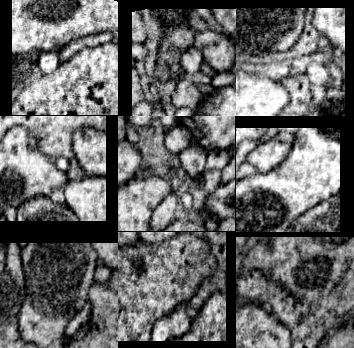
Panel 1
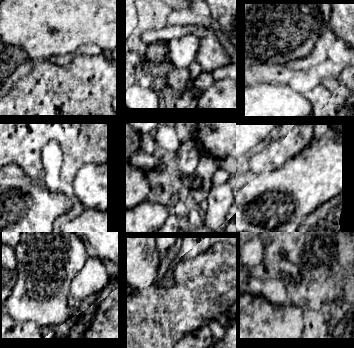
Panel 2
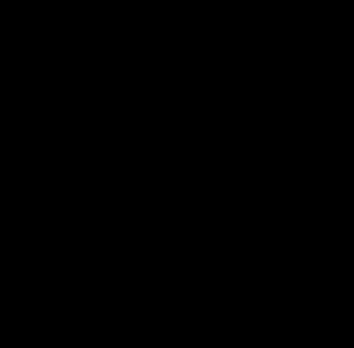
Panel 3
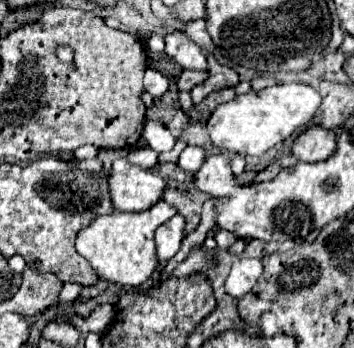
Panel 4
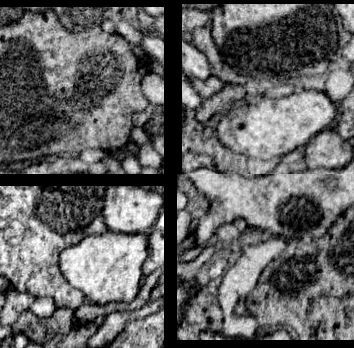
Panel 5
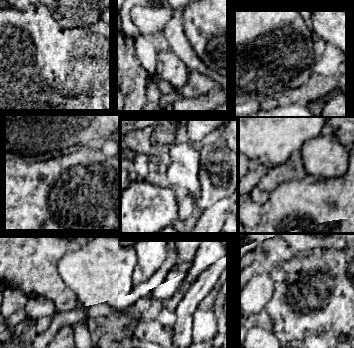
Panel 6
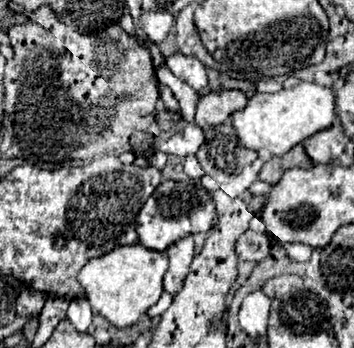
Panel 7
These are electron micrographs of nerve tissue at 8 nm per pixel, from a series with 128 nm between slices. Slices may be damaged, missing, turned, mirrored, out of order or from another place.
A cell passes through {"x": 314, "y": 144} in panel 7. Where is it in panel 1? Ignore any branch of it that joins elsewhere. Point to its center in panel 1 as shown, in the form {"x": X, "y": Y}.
{"x": 271, "y": 153}

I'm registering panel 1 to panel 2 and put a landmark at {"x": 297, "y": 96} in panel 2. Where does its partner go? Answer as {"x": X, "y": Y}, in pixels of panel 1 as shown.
{"x": 286, "y": 95}

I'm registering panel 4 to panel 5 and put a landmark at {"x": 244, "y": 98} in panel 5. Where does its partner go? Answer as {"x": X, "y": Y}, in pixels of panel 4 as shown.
{"x": 240, "y": 94}

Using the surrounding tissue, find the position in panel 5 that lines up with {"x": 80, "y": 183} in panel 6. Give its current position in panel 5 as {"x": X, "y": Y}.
{"x": 73, "y": 194}

